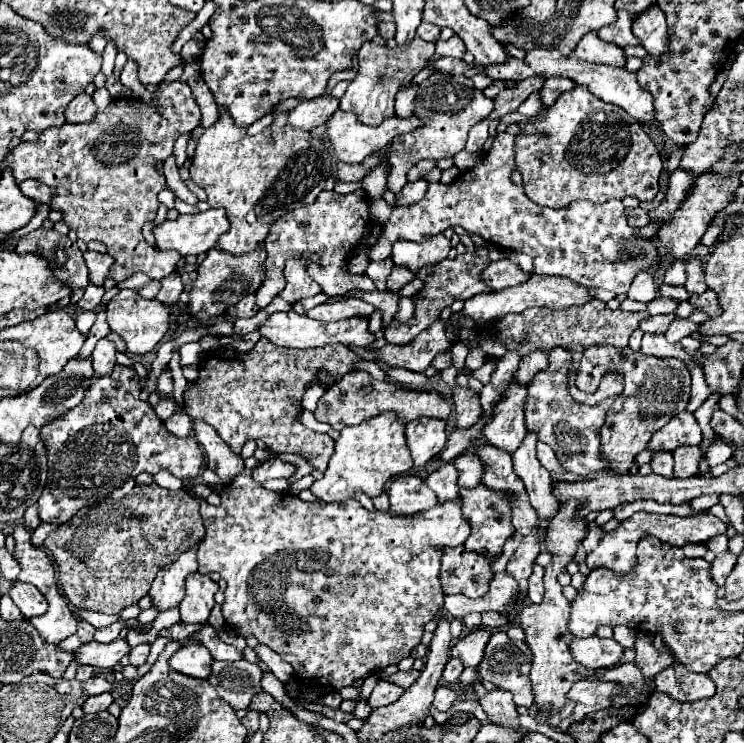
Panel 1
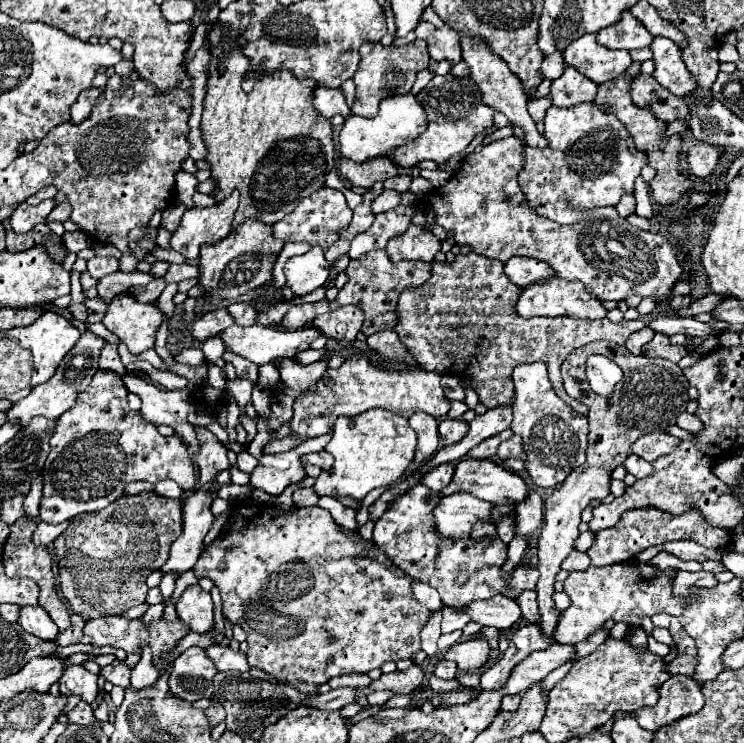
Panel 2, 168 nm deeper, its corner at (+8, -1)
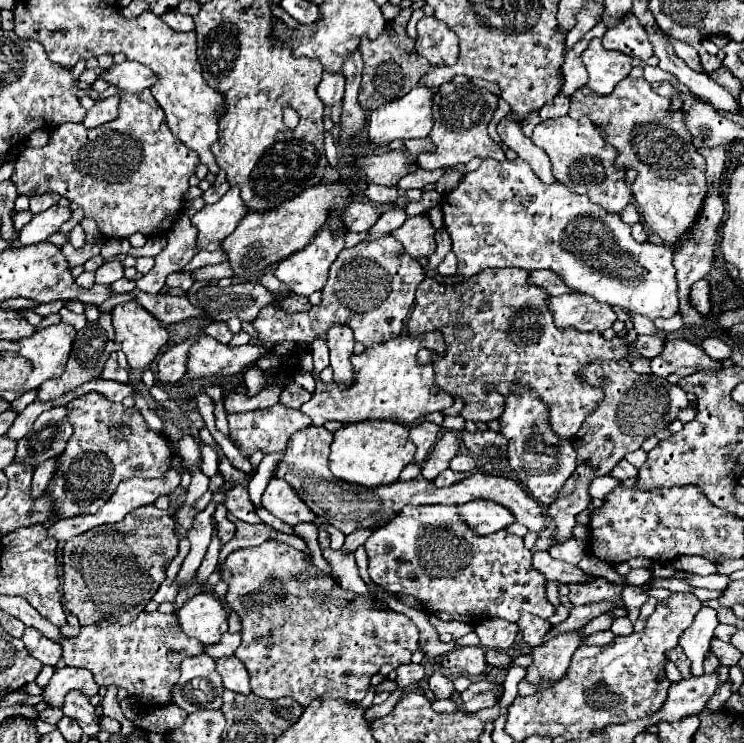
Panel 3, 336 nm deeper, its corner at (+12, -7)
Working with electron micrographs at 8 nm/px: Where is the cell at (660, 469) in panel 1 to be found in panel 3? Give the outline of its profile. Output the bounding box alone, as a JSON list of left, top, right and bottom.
[610,460,638,482]

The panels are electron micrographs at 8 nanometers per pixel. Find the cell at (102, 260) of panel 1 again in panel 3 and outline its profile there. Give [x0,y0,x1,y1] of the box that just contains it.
[96,260,124,284]

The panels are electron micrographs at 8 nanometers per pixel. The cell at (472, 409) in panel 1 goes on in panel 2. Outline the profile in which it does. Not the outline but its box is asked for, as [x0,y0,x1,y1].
[438,418,468,446]

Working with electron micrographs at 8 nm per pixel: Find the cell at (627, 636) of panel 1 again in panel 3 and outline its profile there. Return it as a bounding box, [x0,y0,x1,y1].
[611,617,634,636]

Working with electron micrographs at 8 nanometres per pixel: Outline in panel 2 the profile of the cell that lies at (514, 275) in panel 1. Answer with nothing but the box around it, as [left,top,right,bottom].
[504,258,552,288]

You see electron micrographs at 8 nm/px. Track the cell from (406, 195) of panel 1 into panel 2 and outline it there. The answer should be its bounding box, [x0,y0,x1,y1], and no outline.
[372,190,402,214]

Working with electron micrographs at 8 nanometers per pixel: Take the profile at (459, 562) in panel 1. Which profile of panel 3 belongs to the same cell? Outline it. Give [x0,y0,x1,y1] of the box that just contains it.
[364,506,554,626]

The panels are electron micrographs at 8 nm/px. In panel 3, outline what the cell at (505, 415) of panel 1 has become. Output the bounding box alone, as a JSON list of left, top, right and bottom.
[450,456,476,472]

